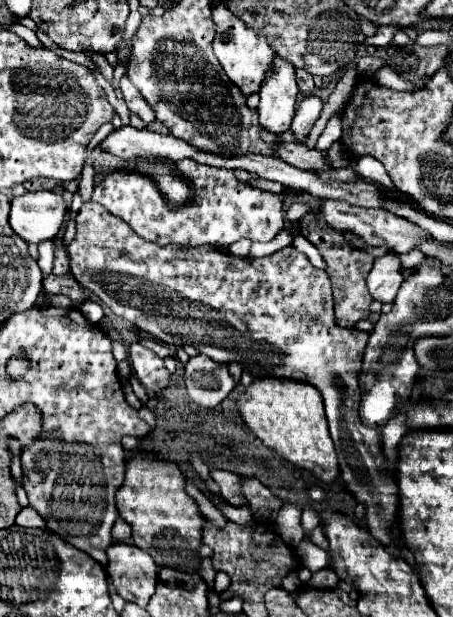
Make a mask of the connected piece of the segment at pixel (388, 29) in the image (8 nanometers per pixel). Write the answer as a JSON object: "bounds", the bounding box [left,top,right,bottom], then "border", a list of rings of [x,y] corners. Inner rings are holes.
{"bounds":[364,25,402,47],"border":[[[388,25],[388,26],[381,26],[379,27],[376,35],[371,37],[367,37],[364,44],[366,45],[373,45],[376,47],[382,47],[390,44],[393,36],[395,33],[402,29],[402,27]]]}

